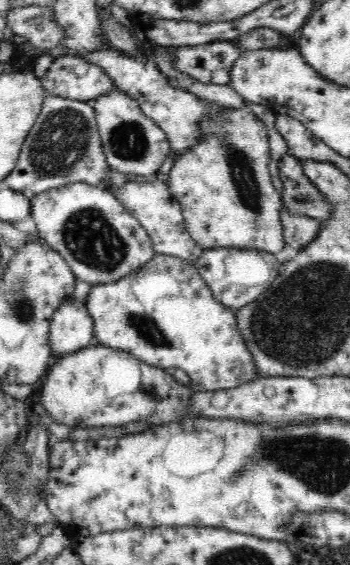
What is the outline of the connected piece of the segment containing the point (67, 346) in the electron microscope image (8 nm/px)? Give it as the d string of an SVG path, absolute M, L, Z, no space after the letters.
M74 298L65 299L50 322L49 342L52 362L63 355L95 342L94 322L86 304Z

